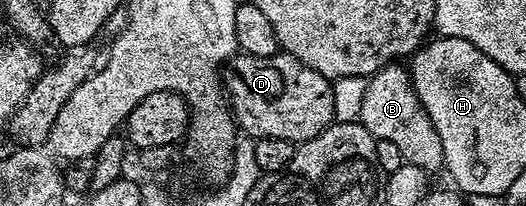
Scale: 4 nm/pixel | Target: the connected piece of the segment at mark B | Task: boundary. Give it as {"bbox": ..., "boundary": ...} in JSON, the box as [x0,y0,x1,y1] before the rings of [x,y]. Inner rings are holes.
{"bbox":[359,64,445,171],"boundary":[[[404,64],[384,65],[368,78],[359,123],[373,137],[395,143],[406,163],[426,171],[440,170],[445,164],[445,156],[443,143],[439,143],[439,131],[435,131],[427,111],[421,106],[410,70],[401,65]]]}

